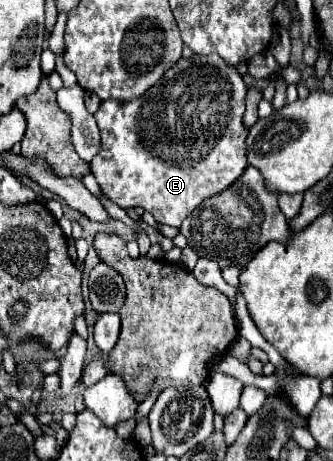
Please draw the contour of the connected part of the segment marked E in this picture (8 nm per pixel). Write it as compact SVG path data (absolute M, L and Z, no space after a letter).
M199 57L179 59L143 97L135 101L101 101L95 121L101 131L101 147L91 161L91 173L95 175L103 195L123 209L143 207L149 211L157 223L179 227L183 217L191 213L205 197L211 197L227 185L231 185L247 167L245 159L245 137L247 129L243 125L247 85L237 73L225 65L221 57Z

